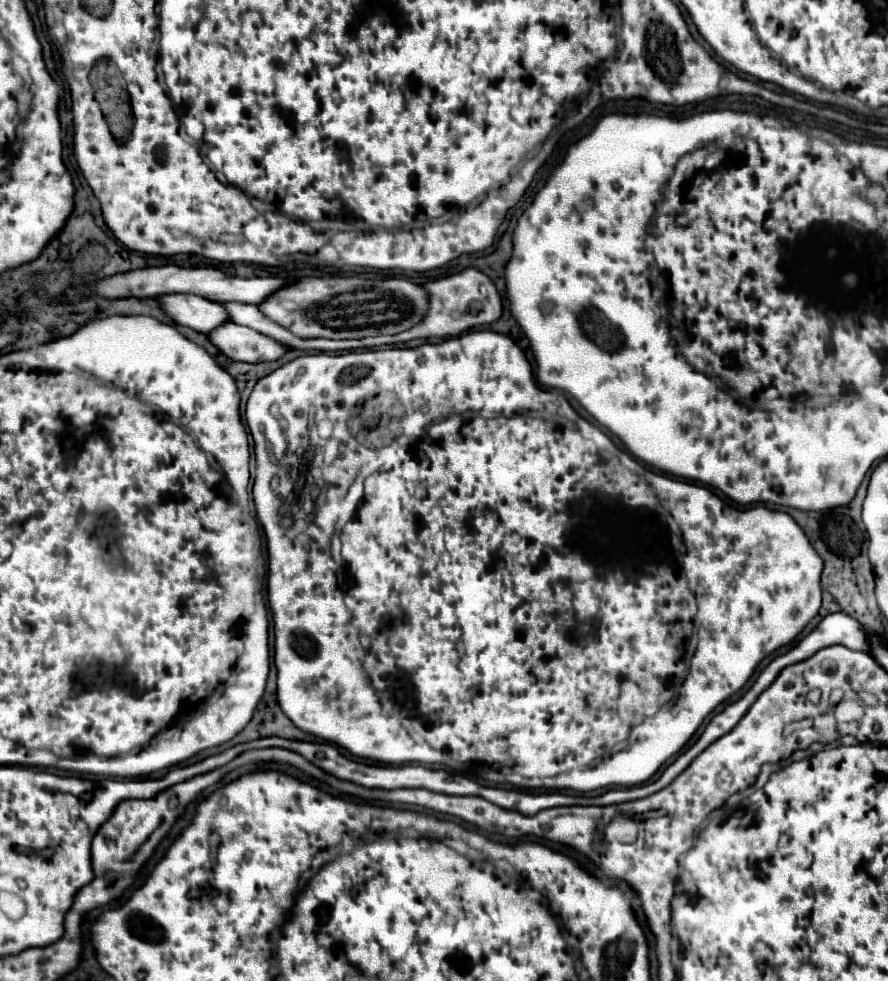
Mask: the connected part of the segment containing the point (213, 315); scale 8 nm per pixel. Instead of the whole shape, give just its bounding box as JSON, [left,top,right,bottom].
[155,294,229,334]

